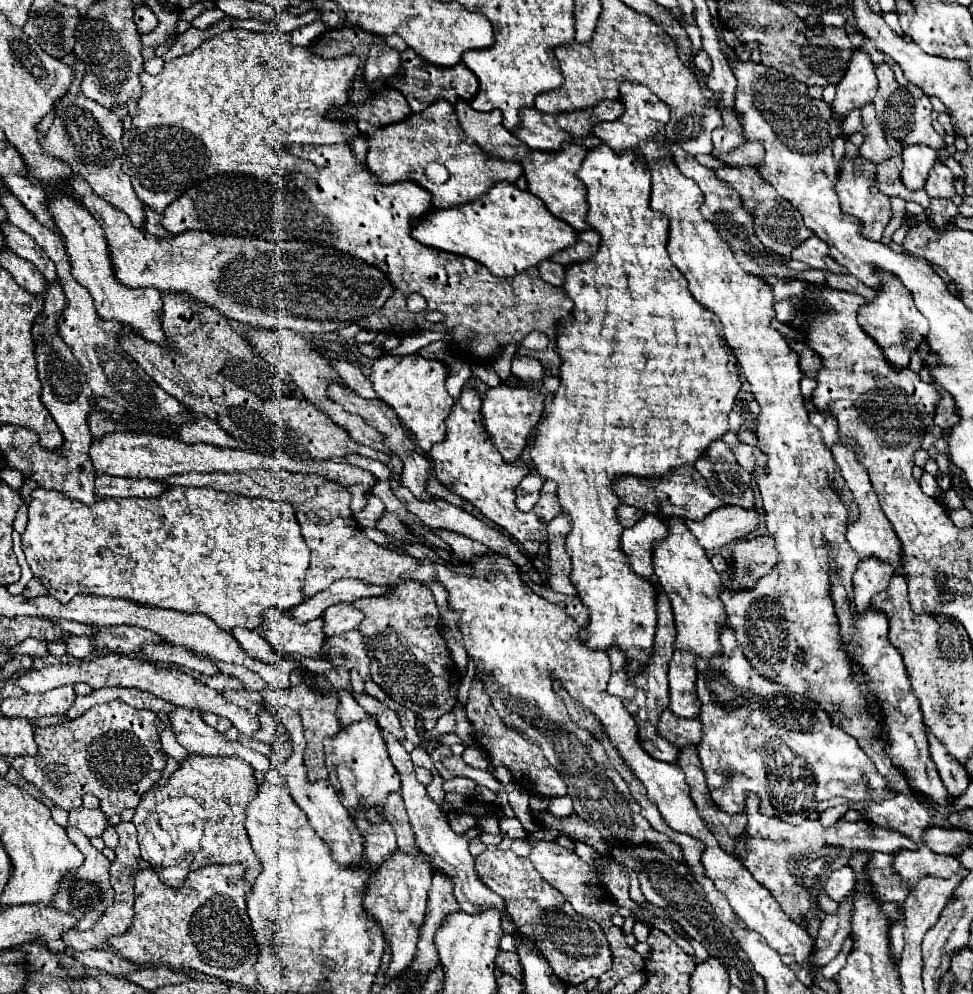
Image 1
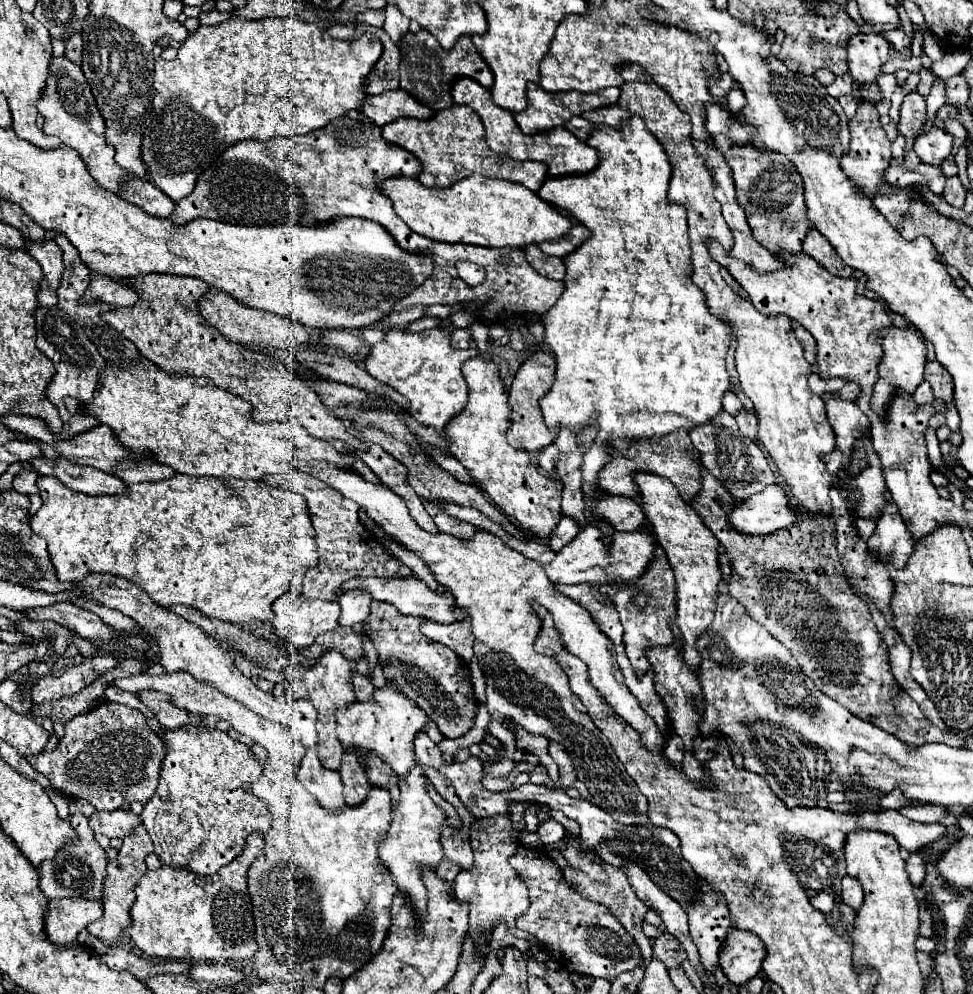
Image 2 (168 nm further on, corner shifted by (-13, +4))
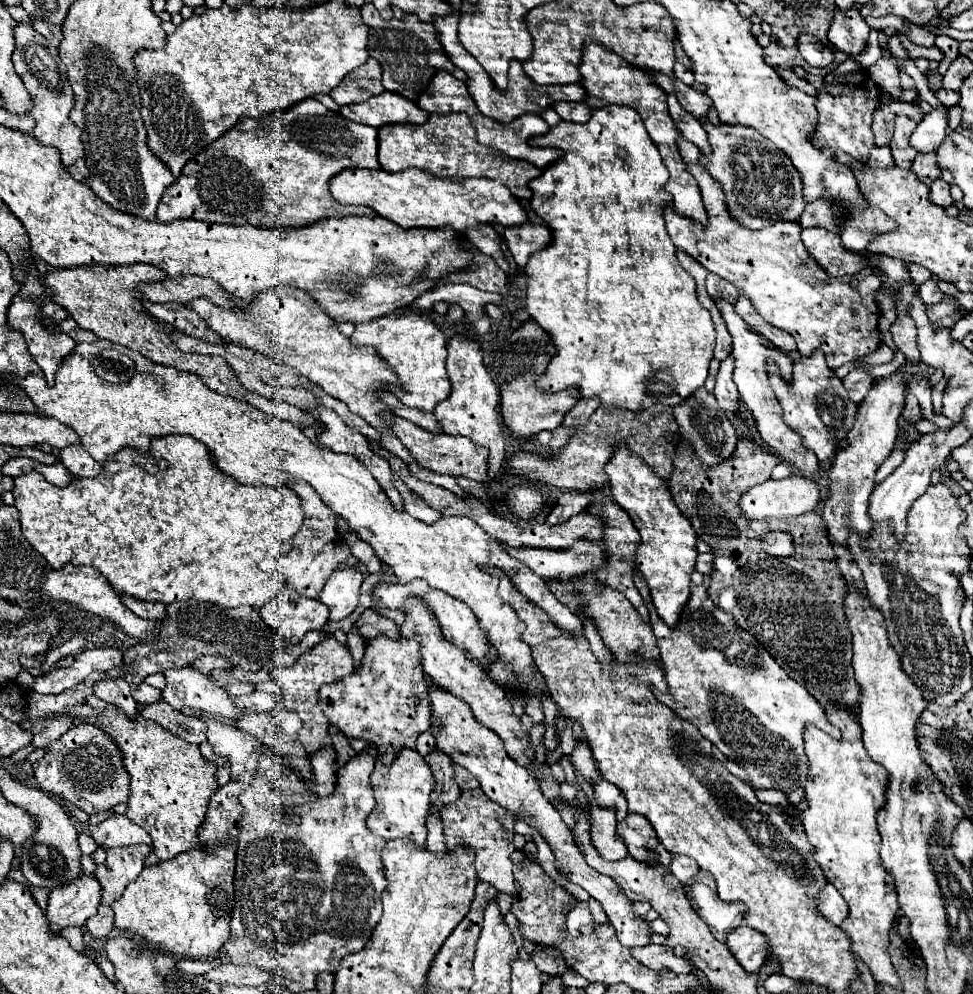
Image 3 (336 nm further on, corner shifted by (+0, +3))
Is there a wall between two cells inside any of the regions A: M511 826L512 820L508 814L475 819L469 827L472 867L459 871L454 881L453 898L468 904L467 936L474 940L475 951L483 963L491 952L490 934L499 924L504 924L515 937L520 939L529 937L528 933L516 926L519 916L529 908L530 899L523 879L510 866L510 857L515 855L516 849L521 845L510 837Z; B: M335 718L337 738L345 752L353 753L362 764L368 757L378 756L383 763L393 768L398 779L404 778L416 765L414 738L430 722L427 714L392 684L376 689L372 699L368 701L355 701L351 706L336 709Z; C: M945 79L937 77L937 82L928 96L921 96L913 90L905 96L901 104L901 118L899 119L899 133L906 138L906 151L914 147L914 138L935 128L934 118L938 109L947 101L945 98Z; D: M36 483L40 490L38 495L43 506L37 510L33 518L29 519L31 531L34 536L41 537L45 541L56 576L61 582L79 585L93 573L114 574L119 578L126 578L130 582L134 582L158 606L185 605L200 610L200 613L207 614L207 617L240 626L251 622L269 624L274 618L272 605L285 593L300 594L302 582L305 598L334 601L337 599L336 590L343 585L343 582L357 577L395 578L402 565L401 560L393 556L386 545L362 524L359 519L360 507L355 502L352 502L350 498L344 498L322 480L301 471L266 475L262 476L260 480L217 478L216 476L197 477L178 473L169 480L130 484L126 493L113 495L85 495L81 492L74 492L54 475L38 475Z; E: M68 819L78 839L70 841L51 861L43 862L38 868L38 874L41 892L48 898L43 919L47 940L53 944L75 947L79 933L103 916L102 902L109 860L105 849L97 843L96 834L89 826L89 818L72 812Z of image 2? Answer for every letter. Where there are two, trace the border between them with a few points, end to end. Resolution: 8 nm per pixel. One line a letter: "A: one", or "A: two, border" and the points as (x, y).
A: one
B: one
C: two, border (925, 97), (926, 114), (925, 120), (919, 129), (920, 132)
D: two, border (260, 480), (271, 486), (297, 491), (306, 502), (318, 558), (304, 574), (303, 581)
E: two, border (48, 899), (84, 897), (101, 902)

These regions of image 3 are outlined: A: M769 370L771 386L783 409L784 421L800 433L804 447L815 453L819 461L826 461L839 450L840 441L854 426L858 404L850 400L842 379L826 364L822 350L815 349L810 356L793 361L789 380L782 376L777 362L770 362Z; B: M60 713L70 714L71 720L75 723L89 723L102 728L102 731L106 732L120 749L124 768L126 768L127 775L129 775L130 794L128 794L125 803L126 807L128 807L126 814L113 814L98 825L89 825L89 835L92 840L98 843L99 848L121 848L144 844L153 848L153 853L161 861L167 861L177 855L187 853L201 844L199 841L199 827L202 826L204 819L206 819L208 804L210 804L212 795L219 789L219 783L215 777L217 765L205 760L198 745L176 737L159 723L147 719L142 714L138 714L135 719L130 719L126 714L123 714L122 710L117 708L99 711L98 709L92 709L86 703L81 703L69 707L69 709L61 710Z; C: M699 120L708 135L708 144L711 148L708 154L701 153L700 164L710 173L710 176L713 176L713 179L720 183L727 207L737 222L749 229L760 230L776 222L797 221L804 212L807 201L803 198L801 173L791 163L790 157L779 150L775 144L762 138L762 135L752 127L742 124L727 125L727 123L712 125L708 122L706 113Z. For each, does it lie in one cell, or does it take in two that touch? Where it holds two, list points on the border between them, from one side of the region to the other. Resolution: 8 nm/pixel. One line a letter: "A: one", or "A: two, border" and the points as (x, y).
A: one
B: two, border (125, 816), (138, 824), (149, 835), (153, 847)
C: one

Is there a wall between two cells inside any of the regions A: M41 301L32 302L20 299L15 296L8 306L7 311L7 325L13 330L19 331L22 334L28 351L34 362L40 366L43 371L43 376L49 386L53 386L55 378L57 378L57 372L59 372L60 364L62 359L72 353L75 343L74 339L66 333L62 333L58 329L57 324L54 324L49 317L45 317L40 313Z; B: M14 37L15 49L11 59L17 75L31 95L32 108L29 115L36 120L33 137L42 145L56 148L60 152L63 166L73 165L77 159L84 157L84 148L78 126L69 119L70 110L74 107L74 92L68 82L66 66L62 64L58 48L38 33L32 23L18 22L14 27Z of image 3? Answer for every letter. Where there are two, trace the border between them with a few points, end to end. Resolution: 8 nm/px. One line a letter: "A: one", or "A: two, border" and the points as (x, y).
A: one
B: one

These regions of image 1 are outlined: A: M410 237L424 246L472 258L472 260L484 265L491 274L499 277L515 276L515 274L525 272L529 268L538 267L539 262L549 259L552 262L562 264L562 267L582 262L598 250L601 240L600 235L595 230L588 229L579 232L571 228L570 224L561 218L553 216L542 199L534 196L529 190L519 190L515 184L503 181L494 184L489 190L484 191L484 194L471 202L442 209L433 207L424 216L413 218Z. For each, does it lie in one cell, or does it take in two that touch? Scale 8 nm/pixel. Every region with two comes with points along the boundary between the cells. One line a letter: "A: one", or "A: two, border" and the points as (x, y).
A: two, border (577, 231), (575, 242), (564, 249), (555, 251), (550, 258)

